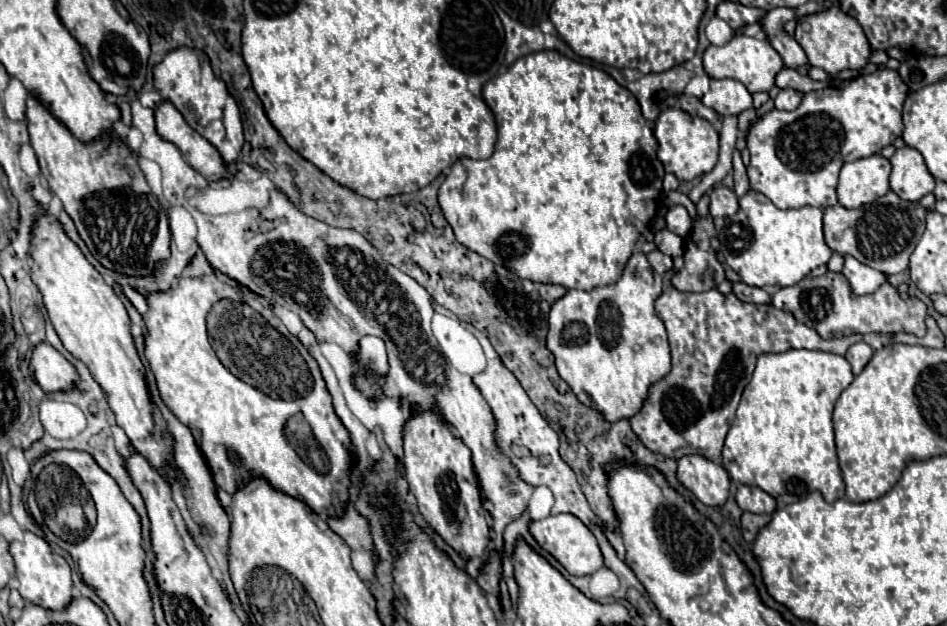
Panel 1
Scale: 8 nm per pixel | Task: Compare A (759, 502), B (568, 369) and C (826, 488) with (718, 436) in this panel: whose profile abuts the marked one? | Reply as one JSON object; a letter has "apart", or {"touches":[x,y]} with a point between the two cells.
{"A":"apart","B":{"touches":[670,354]},"C":{"touches":[752,374]}}

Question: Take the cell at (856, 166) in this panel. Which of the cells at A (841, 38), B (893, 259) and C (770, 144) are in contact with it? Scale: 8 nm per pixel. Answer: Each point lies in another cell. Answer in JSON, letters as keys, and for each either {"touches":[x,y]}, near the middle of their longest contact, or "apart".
{"A":"apart","B":{"touches":[862,205]},"C":{"touches":[843,165]}}

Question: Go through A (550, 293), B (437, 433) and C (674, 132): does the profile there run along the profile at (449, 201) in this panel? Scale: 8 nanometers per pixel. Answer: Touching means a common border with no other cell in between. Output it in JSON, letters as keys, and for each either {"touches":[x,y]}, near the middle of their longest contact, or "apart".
{"A":{"touches":[553,283]},"B":"apart","C":{"touches":[657,151]}}

